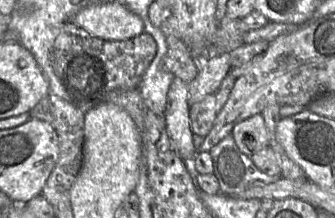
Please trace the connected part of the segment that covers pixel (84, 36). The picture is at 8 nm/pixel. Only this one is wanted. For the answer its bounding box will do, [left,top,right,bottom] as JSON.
[46,22,157,114]

